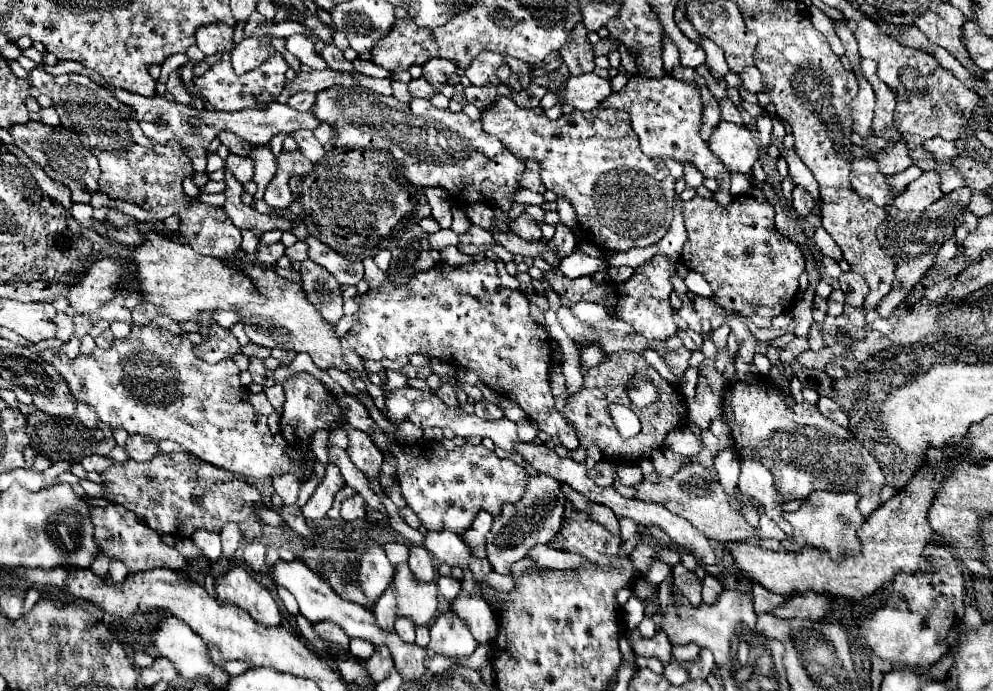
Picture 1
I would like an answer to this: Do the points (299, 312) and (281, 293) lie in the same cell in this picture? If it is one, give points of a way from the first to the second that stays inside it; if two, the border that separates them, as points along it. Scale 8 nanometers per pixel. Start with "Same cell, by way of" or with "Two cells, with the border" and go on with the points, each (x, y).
Same cell, by way of (291, 300)

